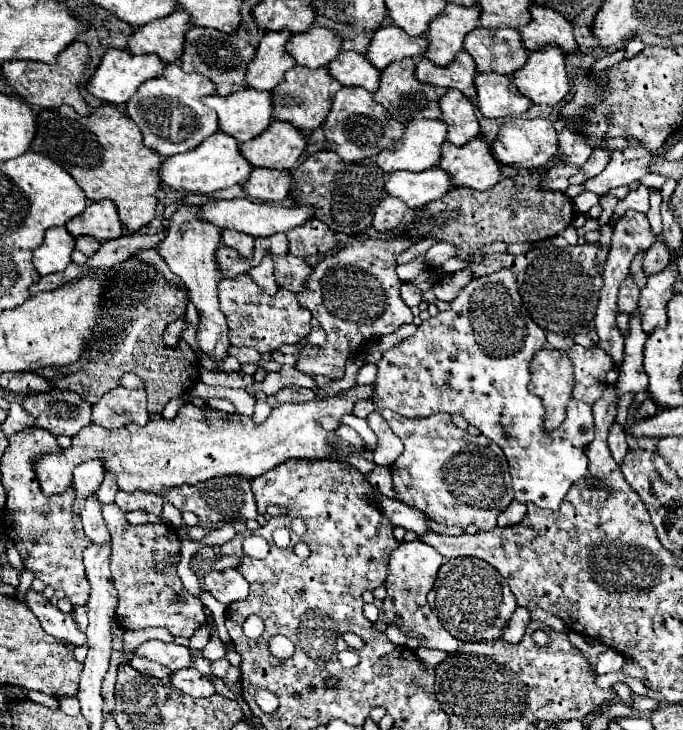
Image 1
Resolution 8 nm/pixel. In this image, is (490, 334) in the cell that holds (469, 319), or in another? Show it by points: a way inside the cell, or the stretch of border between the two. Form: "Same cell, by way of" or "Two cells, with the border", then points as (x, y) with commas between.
Same cell, by way of (482, 323)

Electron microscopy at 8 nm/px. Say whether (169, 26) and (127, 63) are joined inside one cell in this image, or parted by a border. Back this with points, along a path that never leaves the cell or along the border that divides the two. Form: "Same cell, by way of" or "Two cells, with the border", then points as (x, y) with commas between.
Two cells, with the border (128, 50), (132, 55), (156, 54), (167, 64)

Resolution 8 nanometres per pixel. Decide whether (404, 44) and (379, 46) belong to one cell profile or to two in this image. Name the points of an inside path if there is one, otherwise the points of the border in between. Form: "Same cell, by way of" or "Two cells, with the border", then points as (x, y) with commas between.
Same cell, by way of (392, 43)

